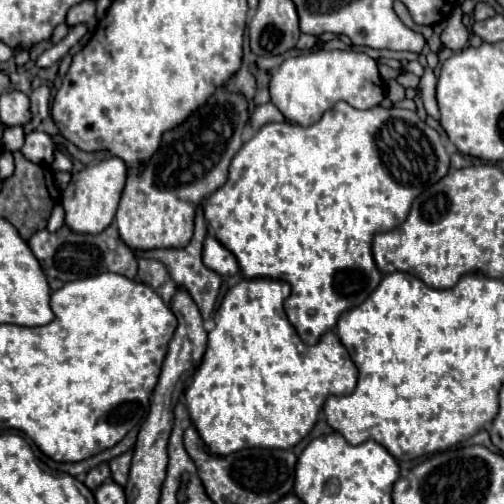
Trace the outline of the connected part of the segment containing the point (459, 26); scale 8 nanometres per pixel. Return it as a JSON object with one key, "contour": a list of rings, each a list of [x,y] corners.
{"contour":[[[456,7],[450,17],[446,19],[446,29],[442,31],[442,45],[452,49],[452,51],[460,51],[468,45],[468,29],[462,23],[462,9]]]}

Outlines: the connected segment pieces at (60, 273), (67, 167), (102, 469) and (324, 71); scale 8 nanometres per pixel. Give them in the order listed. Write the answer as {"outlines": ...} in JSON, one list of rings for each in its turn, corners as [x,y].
{"outlines":[[[[62,225],[54,233],[44,229],[44,231],[36,231],[30,237],[28,245],[30,245],[32,253],[36,255],[36,259],[40,261],[44,273],[48,277],[56,277],[64,283],[94,277],[94,275],[100,275],[100,273],[106,273],[106,271],[114,271],[114,273],[126,275],[128,279],[134,279],[136,271],[138,271],[134,251],[120,239],[116,225],[110,225],[102,233],[96,233],[96,235],[74,233],[66,225]]],[[[57,149],[54,154],[54,159],[55,160],[53,161],[51,166],[55,172],[71,172],[73,164],[70,156],[68,157],[67,154],[63,154],[59,149]]],[[[104,463],[104,465],[94,467],[94,469],[86,475],[84,485],[86,485],[90,491],[96,491],[96,487],[102,485],[104,481],[108,481],[108,479],[110,479],[110,467],[108,467],[108,463]]],[[[316,49],[284,59],[270,77],[270,95],[272,103],[288,121],[308,127],[314,125],[322,113],[338,101],[346,101],[356,109],[378,107],[384,99],[384,85],[378,73],[378,63],[370,55],[358,51]]]]}

